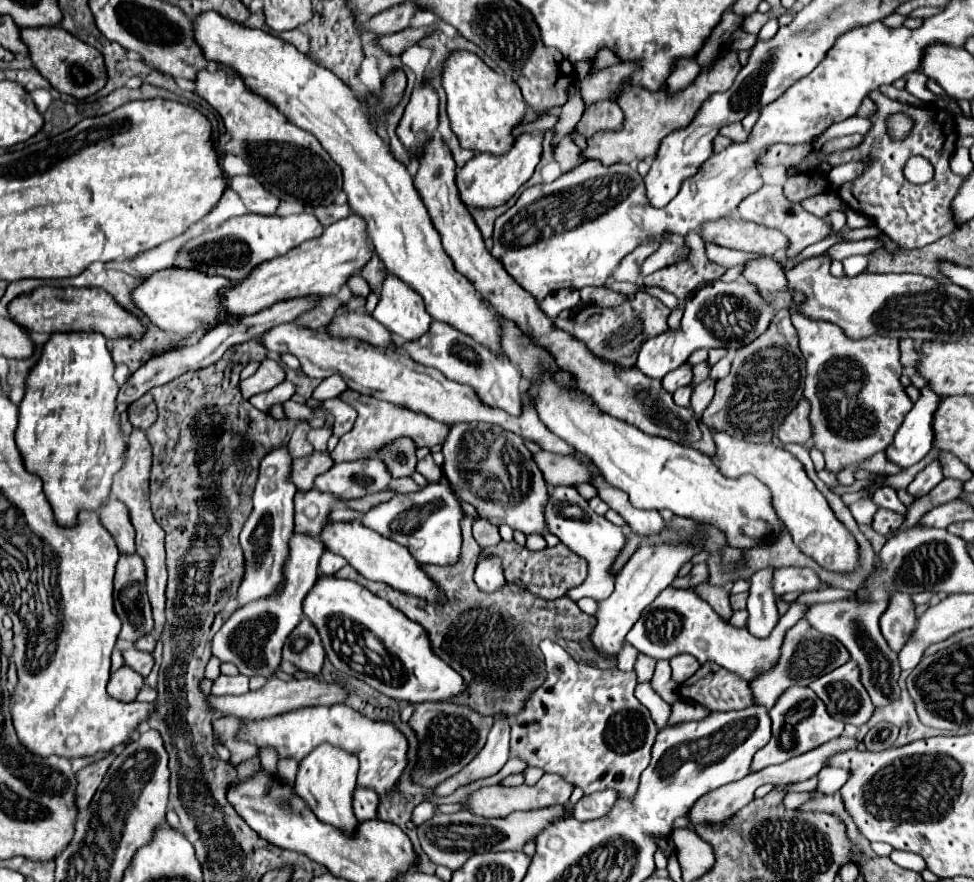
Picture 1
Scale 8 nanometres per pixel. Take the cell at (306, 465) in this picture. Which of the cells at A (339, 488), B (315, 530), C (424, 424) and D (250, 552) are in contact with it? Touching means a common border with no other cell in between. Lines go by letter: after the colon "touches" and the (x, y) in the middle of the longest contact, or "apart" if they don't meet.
A: touches (322, 473)
B: touches (305, 490)
C: touches (332, 457)
D: touches (290, 476)

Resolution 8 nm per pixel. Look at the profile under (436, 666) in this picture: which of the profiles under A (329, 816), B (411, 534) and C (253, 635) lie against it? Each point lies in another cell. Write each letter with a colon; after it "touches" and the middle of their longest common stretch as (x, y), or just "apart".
A: apart
B: apart
C: touches (306, 595)

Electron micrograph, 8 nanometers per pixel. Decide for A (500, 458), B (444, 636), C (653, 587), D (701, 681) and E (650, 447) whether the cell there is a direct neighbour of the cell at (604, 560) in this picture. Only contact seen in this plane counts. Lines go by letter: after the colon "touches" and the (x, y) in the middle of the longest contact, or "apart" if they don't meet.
A: touches (545, 509)
B: touches (570, 598)
C: touches (612, 591)
D: apart
E: apart

